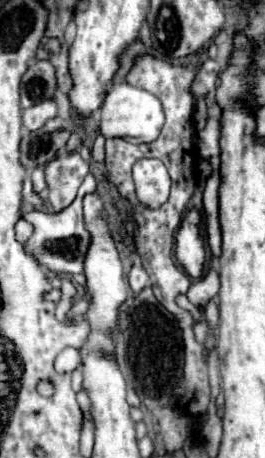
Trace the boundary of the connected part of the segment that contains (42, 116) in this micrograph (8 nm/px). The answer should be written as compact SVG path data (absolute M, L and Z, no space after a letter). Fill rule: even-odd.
M43 100L43 102L33 104L31 108L23 110L23 126L27 130L39 130L55 114L57 114L55 100Z

